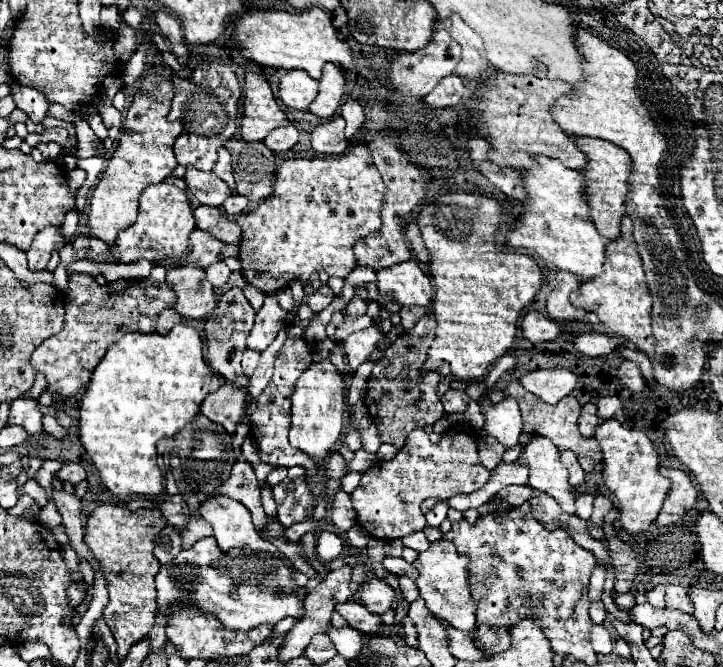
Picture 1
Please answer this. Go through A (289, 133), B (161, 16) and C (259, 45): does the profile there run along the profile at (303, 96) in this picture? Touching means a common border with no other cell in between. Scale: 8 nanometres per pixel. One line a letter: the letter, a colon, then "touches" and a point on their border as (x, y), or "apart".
A: apart
B: apart
C: touches (302, 70)

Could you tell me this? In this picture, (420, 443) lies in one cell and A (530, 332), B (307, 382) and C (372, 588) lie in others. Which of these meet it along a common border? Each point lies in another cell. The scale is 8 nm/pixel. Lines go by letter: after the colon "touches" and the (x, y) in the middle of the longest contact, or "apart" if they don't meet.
A: apart
B: apart
C: apart

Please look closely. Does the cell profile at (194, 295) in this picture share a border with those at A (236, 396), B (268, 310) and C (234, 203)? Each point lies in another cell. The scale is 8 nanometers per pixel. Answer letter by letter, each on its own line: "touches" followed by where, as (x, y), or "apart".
A: apart
B: apart
C: apart

